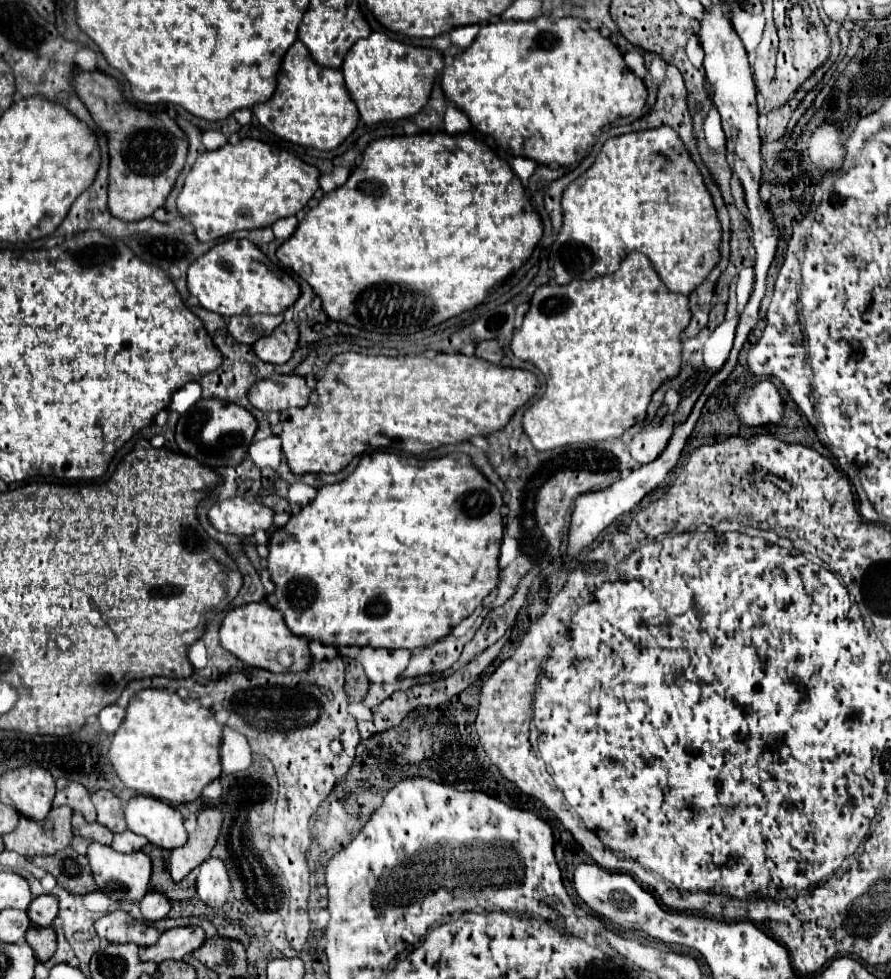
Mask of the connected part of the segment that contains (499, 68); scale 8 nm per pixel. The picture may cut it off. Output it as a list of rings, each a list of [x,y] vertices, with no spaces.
[[[537,17],[537,19],[531,19],[531,21],[493,21],[493,23],[485,23],[481,27],[481,31],[477,33],[475,41],[463,49],[463,53],[453,61],[453,65],[445,67],[443,69],[443,75],[441,75],[441,87],[443,87],[443,93],[449,101],[455,103],[457,109],[465,111],[465,115],[469,117],[471,125],[481,131],[483,135],[491,135],[495,139],[495,143],[499,143],[499,147],[503,151],[507,151],[509,155],[515,155],[515,157],[527,157],[527,159],[533,159],[541,165],[547,165],[547,163],[559,163],[559,165],[573,165],[573,163],[579,163],[583,157],[585,157],[585,149],[591,147],[591,139],[593,135],[603,129],[605,125],[609,125],[611,121],[619,119],[619,117],[629,117],[633,113],[639,113],[645,105],[645,99],[647,99],[647,89],[643,85],[643,81],[639,77],[635,77],[623,63],[623,55],[619,53],[619,49],[607,39],[603,37],[597,29],[591,29],[589,23],[585,23],[583,19],[577,19],[577,17],[561,17],[561,19],[555,19],[555,17]]]

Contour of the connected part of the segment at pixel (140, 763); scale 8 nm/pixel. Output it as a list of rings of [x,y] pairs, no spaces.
[[[143,689],[129,699],[125,719],[115,731],[109,745],[109,761],[119,779],[133,791],[167,803],[189,803],[201,795],[201,789],[221,775],[219,741],[221,725],[213,719],[207,707],[201,707],[193,697],[179,697],[167,689]]]

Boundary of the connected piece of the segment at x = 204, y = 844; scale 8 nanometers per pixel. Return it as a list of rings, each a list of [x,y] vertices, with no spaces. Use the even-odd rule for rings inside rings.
[[[203,809],[197,815],[197,829],[189,833],[189,841],[183,847],[177,847],[169,853],[169,873],[173,881],[181,881],[189,871],[197,869],[211,853],[217,831],[221,829],[221,811],[219,809]]]

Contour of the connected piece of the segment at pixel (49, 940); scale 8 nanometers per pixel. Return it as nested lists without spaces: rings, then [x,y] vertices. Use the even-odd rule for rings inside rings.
[[[31,927],[25,935],[25,941],[31,945],[35,959],[39,963],[45,963],[55,953],[55,947],[57,947],[57,937],[55,937],[53,927],[43,927],[43,929]]]

